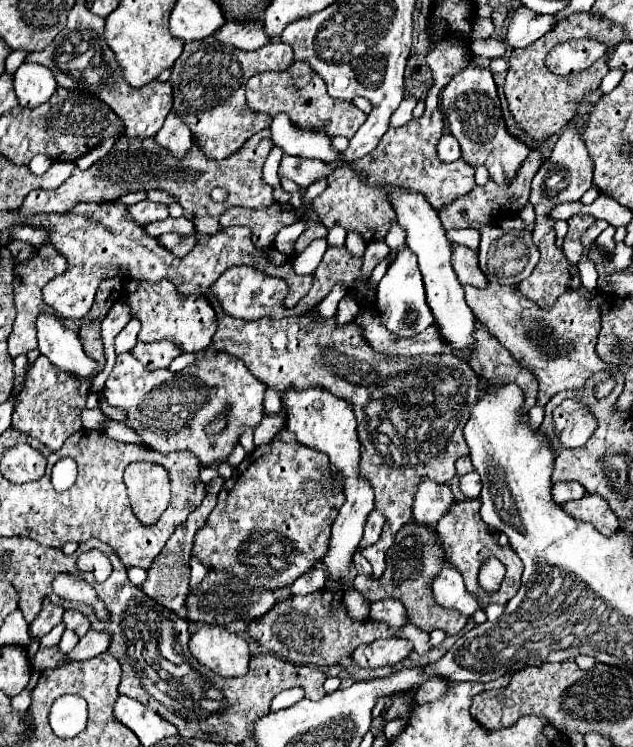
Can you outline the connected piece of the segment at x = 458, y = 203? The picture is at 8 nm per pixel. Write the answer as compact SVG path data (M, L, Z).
M532 149L530 155L524 159L524 163L520 165L520 169L516 171L516 177L510 179L508 183L494 183L492 179L486 181L486 185L476 185L470 193L458 197L456 201L444 205L438 215L440 221L444 225L444 229L470 229L472 223L480 223L480 225L492 225L492 227L500 227L500 223L506 217L518 215L526 205L528 205L528 185L532 181L532 177L536 175L536 171L542 167L544 157L540 153L540 149Z

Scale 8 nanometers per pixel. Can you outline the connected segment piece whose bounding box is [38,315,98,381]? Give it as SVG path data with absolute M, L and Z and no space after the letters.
M54 315L38 317L38 351L46 355L60 371L74 375L80 381L92 379L98 363L90 359L74 331L62 327Z

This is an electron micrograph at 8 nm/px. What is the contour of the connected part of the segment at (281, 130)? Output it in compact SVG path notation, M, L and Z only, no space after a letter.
M284 113L272 119L270 139L274 147L280 147L288 155L314 157L324 163L338 161L338 151L330 147L330 139L324 133L304 133L302 129L294 129L292 121Z

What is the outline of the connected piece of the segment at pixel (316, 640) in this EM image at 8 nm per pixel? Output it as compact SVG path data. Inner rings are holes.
M316 591L310 595L292 595L286 599L278 599L274 607L260 619L248 621L248 633L268 651L280 655L280 659L298 663L298 665L338 665L342 657L350 657L352 651L362 643L372 643L380 637L404 637L414 643L418 655L426 655L430 651L430 635L412 623L402 629L402 633L394 633L394 629L386 629L386 625L374 625L372 621L358 623L346 617L344 611L330 613L330 593Z

